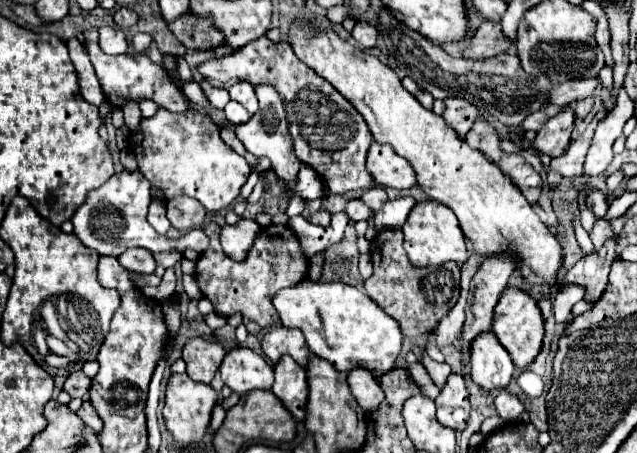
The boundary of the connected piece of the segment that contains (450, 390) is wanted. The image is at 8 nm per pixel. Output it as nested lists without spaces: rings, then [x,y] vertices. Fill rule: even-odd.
[[[460,374],[448,376],[446,386],[436,398],[436,408],[438,408],[436,418],[442,426],[448,426],[458,432],[462,432],[468,426],[468,416],[472,406],[470,406],[470,396],[464,378]]]

